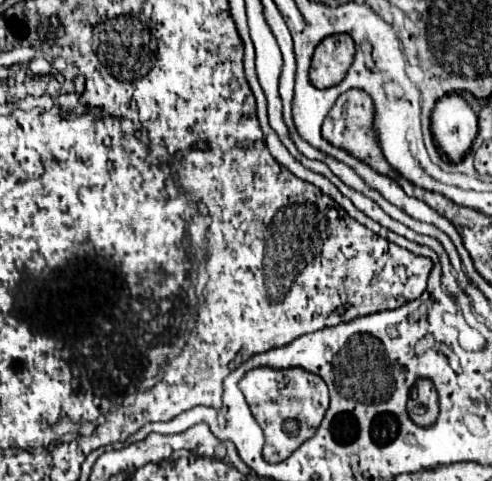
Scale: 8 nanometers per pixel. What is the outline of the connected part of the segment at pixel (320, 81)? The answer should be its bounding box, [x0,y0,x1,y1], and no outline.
[309,35,355,89]

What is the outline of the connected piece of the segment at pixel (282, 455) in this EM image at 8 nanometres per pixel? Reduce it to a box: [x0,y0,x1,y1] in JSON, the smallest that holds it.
[239,367,329,463]

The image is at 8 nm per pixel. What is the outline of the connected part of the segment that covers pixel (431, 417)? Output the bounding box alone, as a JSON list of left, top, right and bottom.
[407,377,439,425]

